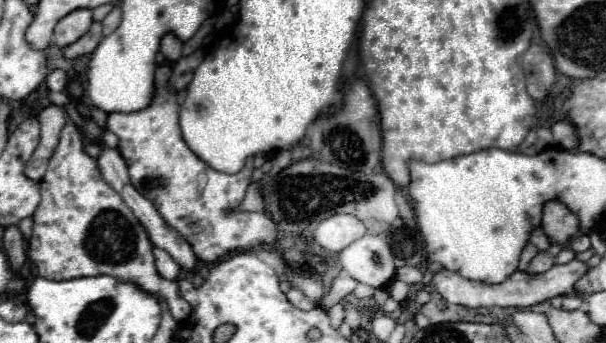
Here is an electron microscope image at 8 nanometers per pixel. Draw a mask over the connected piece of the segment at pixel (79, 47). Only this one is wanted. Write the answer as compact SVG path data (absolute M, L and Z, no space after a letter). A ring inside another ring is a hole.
M94 21L92 27L90 27L90 31L86 35L82 35L76 43L72 43L72 45L68 45L64 49L64 55L70 57L70 59L74 59L74 57L80 57L80 55L92 53L96 49L96 45L100 43L100 39L102 39L102 23Z

